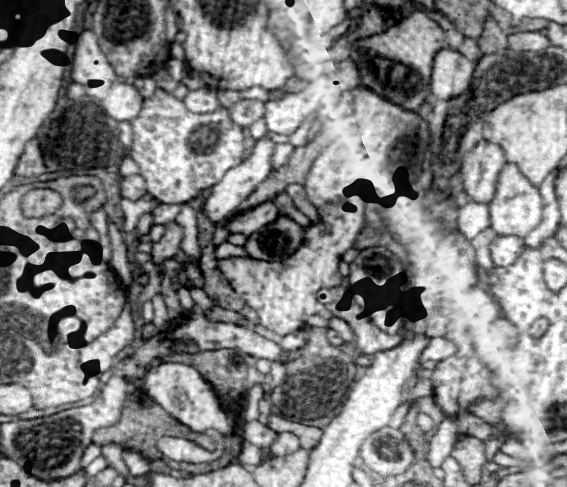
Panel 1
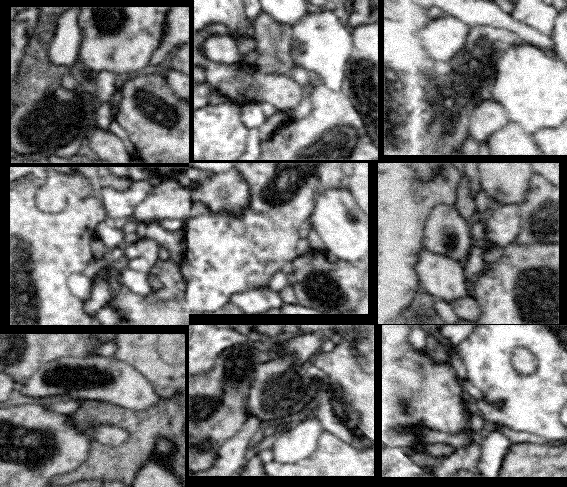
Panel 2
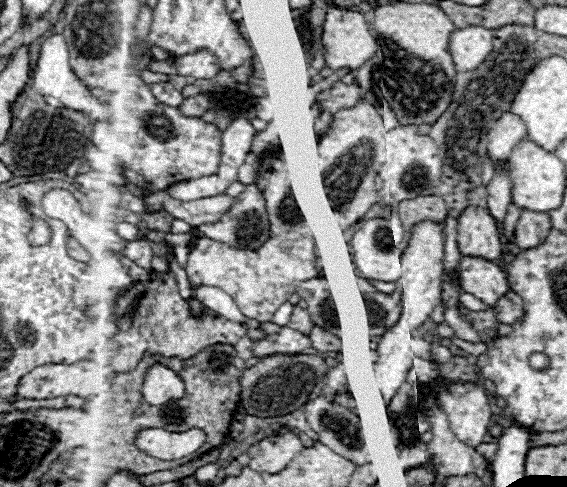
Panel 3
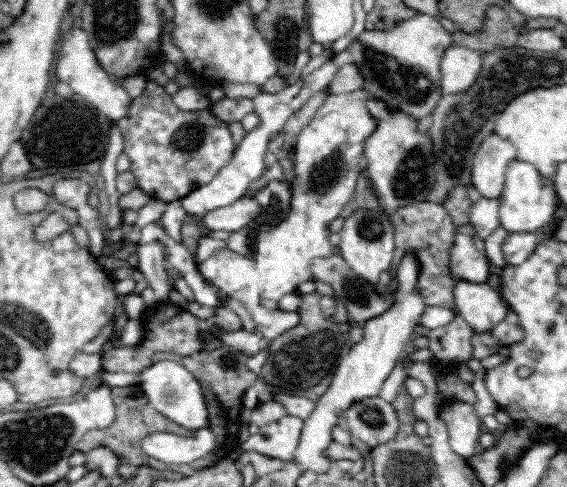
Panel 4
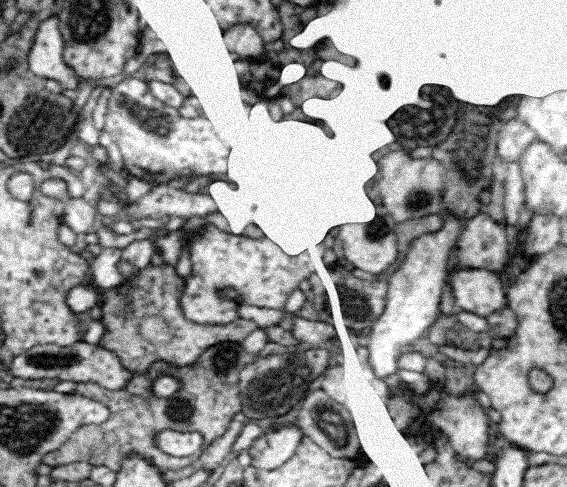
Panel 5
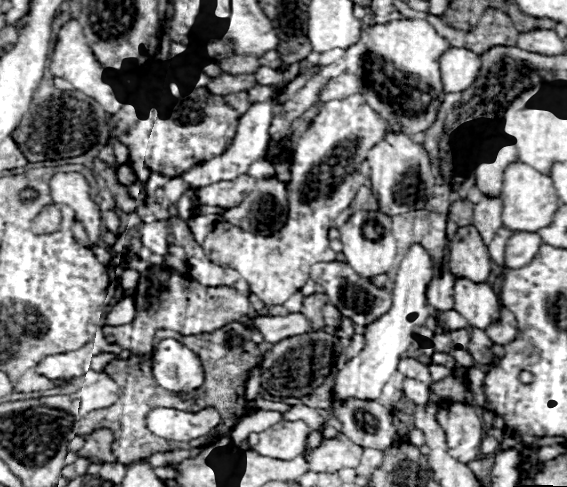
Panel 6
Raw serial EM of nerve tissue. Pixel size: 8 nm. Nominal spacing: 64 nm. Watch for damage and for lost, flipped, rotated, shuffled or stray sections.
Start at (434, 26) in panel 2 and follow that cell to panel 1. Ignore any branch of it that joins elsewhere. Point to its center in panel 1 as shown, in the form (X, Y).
(451, 70)

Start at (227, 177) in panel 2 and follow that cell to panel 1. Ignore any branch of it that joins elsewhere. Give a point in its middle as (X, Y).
(276, 243)

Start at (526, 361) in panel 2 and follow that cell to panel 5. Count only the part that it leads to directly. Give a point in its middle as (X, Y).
(540, 381)

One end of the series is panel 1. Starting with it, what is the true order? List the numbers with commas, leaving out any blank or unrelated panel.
1, 4, 6, 3, 5, 2

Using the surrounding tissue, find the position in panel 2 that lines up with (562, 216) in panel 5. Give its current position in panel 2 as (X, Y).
(520, 213)

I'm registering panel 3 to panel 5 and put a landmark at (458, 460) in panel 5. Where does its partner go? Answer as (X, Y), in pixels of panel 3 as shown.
(456, 442)

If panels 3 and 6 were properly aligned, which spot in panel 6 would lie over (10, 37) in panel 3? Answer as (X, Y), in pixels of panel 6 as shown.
(25, 20)

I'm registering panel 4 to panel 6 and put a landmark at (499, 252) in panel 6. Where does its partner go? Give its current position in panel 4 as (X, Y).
(498, 246)

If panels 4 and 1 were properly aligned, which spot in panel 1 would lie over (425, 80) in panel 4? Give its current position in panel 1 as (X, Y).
(415, 78)

